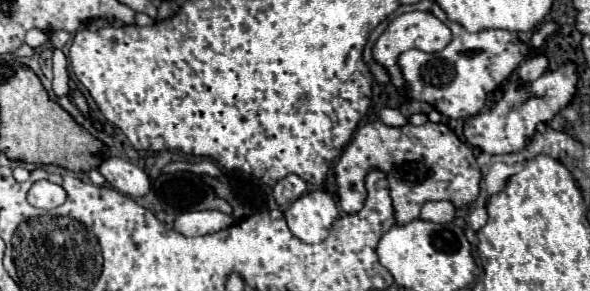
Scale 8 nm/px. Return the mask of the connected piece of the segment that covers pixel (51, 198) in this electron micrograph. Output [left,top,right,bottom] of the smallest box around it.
[27,181,67,209]

